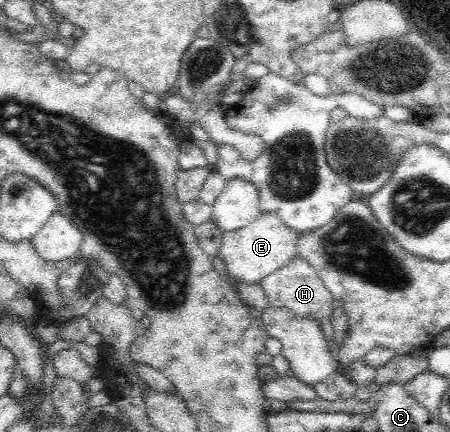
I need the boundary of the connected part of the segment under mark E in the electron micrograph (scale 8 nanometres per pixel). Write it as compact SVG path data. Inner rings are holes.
M261 212L250 224L223 234L219 257L232 276L236 276L240 281L256 284L297 256L299 236L300 233L286 226L275 212Z

